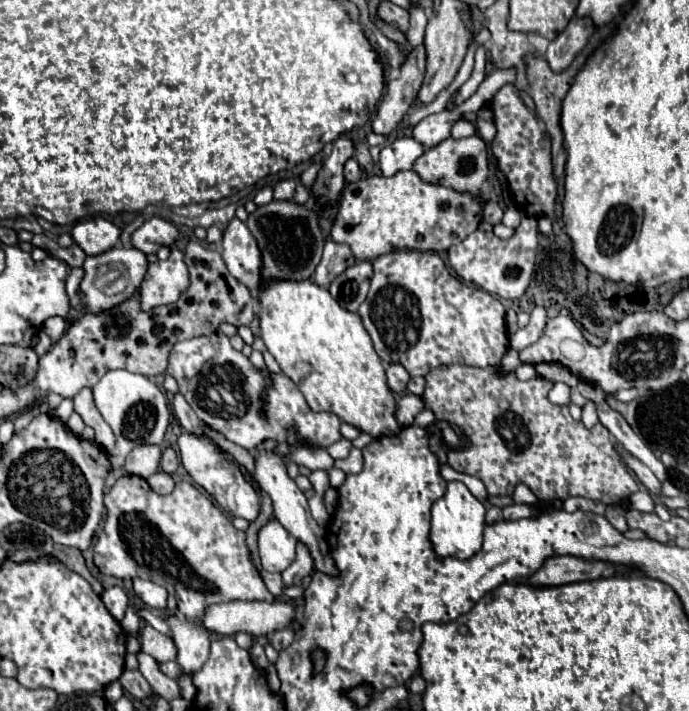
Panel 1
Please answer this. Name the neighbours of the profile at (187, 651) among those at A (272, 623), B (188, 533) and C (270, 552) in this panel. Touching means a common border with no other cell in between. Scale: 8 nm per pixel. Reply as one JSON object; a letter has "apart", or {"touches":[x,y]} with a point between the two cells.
{"A":{"touches":[207,628]},"B":{"touches":[188,618]},"C":"apart"}

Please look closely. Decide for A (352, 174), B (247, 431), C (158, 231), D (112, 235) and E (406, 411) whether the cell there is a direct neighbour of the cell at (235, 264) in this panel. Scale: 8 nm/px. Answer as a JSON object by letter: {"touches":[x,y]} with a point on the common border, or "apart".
{"A":"apart","B":{"touches":[306,399]},"C":"apart","D":"apart","E":{"touches":[395,416]}}

